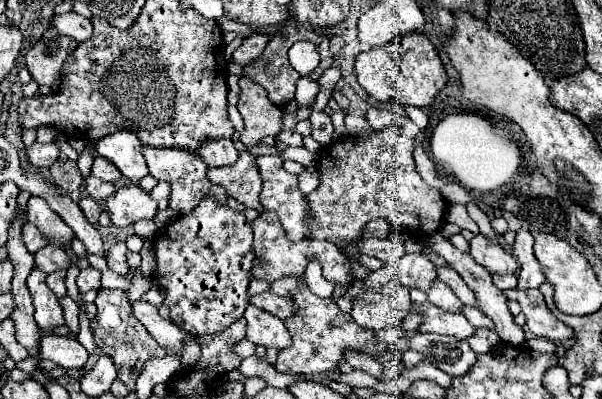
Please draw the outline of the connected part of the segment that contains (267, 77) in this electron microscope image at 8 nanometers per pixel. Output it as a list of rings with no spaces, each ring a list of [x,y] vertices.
[[[286,25],[280,33],[276,33],[270,39],[270,43],[266,45],[262,57],[244,69],[244,77],[250,77],[250,79],[258,81],[268,91],[268,97],[274,101],[274,105],[282,105],[282,103],[294,99],[294,89],[296,89],[294,85],[300,79],[300,73],[294,71],[294,67],[290,65],[290,61],[288,61],[288,49],[296,41],[312,41],[318,47],[318,51],[320,51],[320,65],[308,75],[310,79],[318,79],[324,73],[324,69],[328,69],[332,65],[332,55],[328,51],[328,37],[326,35],[320,35],[320,33],[316,33],[312,29],[306,29],[302,25]]]

